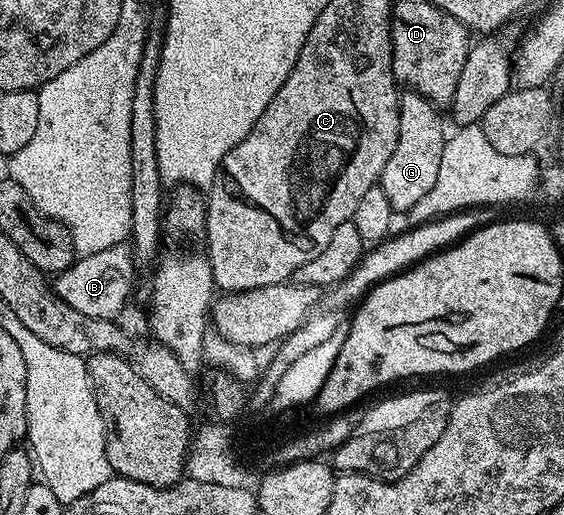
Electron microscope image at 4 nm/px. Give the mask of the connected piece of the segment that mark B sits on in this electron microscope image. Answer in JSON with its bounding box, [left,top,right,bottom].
[52,243,136,320]

